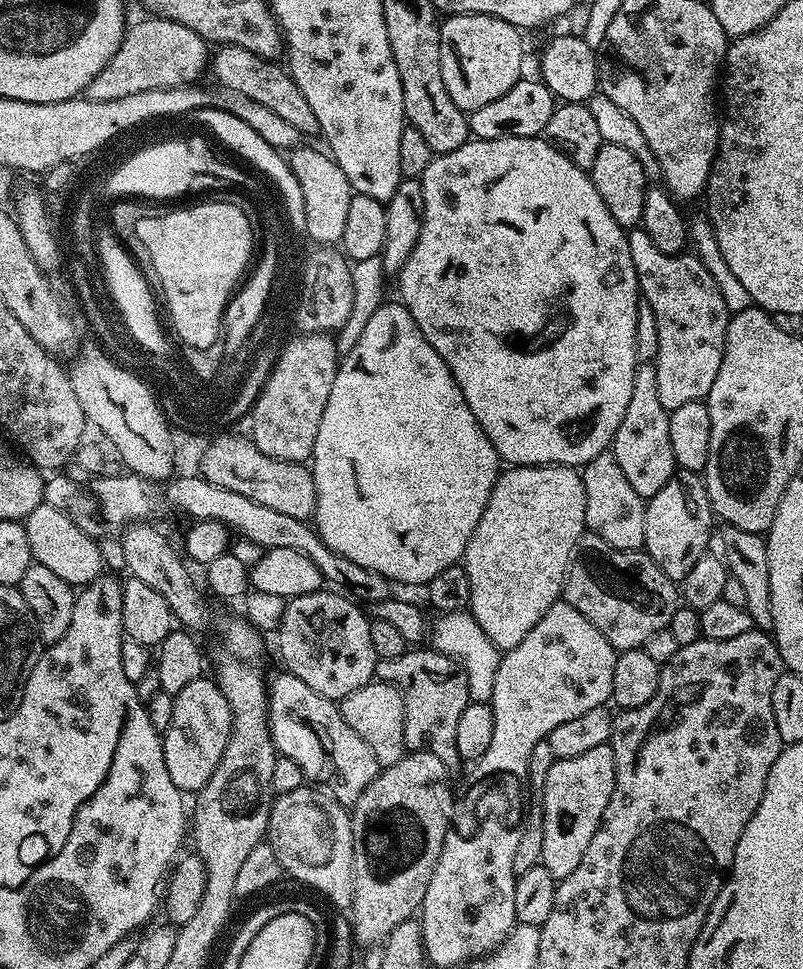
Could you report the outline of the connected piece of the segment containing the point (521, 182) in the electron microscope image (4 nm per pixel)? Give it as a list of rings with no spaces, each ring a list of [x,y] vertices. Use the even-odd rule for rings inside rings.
[[[540,136],[530,138],[494,138],[493,140],[469,139],[463,144],[459,152],[433,155],[430,166],[426,166],[423,176],[419,177],[422,186],[422,198],[424,199],[424,217],[422,218],[422,234],[418,234],[418,242],[410,254],[410,258],[400,267],[398,279],[400,279],[400,296],[405,308],[410,310],[414,322],[422,330],[426,342],[438,350],[438,354],[446,362],[446,366],[452,371],[454,382],[458,382],[458,390],[466,398],[466,406],[470,406],[470,414],[478,418],[486,438],[494,446],[494,450],[500,455],[501,461],[508,466],[527,466],[529,464],[558,464],[561,466],[583,466],[598,458],[604,452],[609,451],[612,439],[616,436],[618,426],[622,426],[622,418],[626,418],[626,410],[630,406],[630,394],[634,390],[634,378],[636,377],[636,310],[642,297],[636,283],[636,271],[634,262],[630,259],[630,246],[628,245],[628,232],[614,222],[610,210],[606,210],[606,202],[602,202],[598,190],[594,190],[594,182],[591,175],[585,169],[580,168],[566,153],[561,152],[555,144]]]

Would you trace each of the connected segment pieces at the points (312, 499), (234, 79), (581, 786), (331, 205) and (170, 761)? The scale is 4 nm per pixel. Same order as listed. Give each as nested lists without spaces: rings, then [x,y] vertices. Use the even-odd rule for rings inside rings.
[[[220,436],[204,452],[199,473],[212,484],[226,490],[234,490],[234,494],[242,494],[242,498],[250,498],[262,506],[270,506],[270,510],[279,510],[281,514],[290,514],[290,518],[311,521],[316,511],[316,491],[311,467],[307,463],[291,464],[278,458],[270,458],[258,450],[249,437]]]
[[[225,45],[217,52],[220,53],[212,60],[212,72],[216,75],[215,83],[219,87],[228,88],[232,92],[240,93],[254,102],[261,103],[262,106],[269,107],[274,114],[285,119],[294,130],[298,130],[301,137],[320,136],[318,118],[314,118],[314,110],[310,110],[297,84],[279,63],[263,59],[244,47]]]
[[[611,743],[594,746],[594,750],[578,754],[578,758],[553,759],[550,774],[546,774],[544,779],[540,863],[546,870],[550,870],[556,881],[562,881],[570,874],[574,874],[574,870],[578,870],[578,862],[582,862],[582,854],[586,854],[590,838],[594,838],[602,822],[604,811],[610,802],[610,794],[614,794],[615,785],[616,767]]]
[[[297,146],[287,153],[286,159],[294,177],[302,186],[303,205],[306,208],[307,238],[317,240],[320,246],[336,246],[340,244],[342,232],[346,230],[346,214],[350,211],[353,190],[346,174],[342,174],[342,166],[333,160],[327,151],[319,152],[316,148]]]
[[[201,678],[184,687],[174,698],[174,714],[170,718],[170,726],[162,733],[166,770],[170,770],[174,786],[178,786],[185,794],[196,794],[206,787],[208,779],[222,762],[231,733],[230,702],[226,702],[226,696],[216,685],[215,679]]]

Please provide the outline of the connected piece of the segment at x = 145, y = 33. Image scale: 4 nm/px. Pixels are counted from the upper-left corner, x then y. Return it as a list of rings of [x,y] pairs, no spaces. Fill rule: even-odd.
[[[144,19],[148,20],[140,20],[125,31],[124,40],[114,58],[110,58],[110,62],[98,70],[94,82],[90,82],[86,90],[87,99],[114,102],[118,98],[130,98],[130,94],[142,94],[148,90],[192,86],[207,70],[209,41],[178,22]]]

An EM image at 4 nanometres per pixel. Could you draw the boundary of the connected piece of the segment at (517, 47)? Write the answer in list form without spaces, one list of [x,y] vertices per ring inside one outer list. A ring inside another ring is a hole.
[[[486,14],[449,15],[441,23],[442,82],[446,82],[450,98],[464,113],[478,110],[478,106],[486,106],[494,98],[502,98],[510,86],[522,79],[524,40],[520,36],[523,36],[521,29]]]

